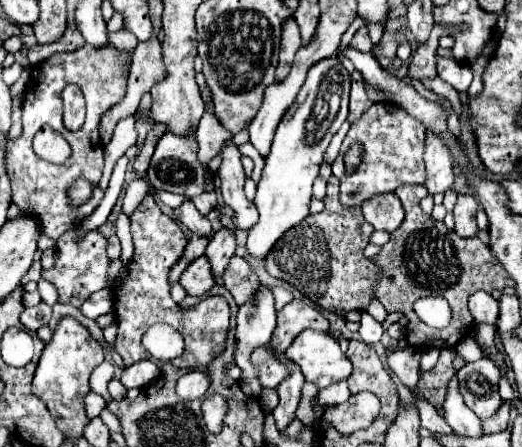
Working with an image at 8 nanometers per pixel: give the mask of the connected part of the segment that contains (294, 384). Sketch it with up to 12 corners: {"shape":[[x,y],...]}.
{"shape":[[267,349],[289,369],[277,385],[279,405],[273,411],[277,429],[295,419],[305,379],[285,353]]}

